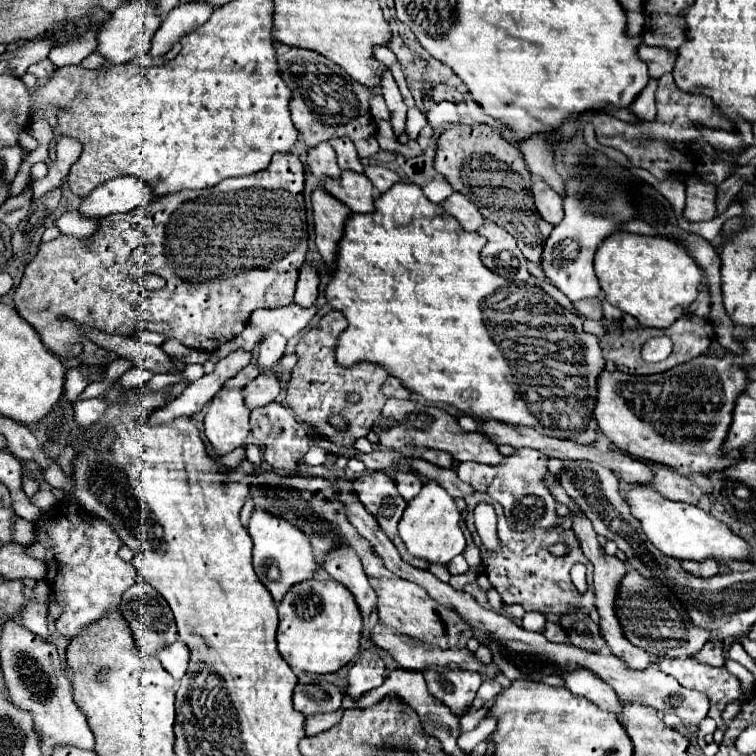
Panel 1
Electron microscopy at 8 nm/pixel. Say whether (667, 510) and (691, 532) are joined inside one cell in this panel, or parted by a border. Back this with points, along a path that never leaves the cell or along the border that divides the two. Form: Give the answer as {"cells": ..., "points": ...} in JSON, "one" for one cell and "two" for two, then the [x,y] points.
{"cells":"one","points":[[681,519]]}

